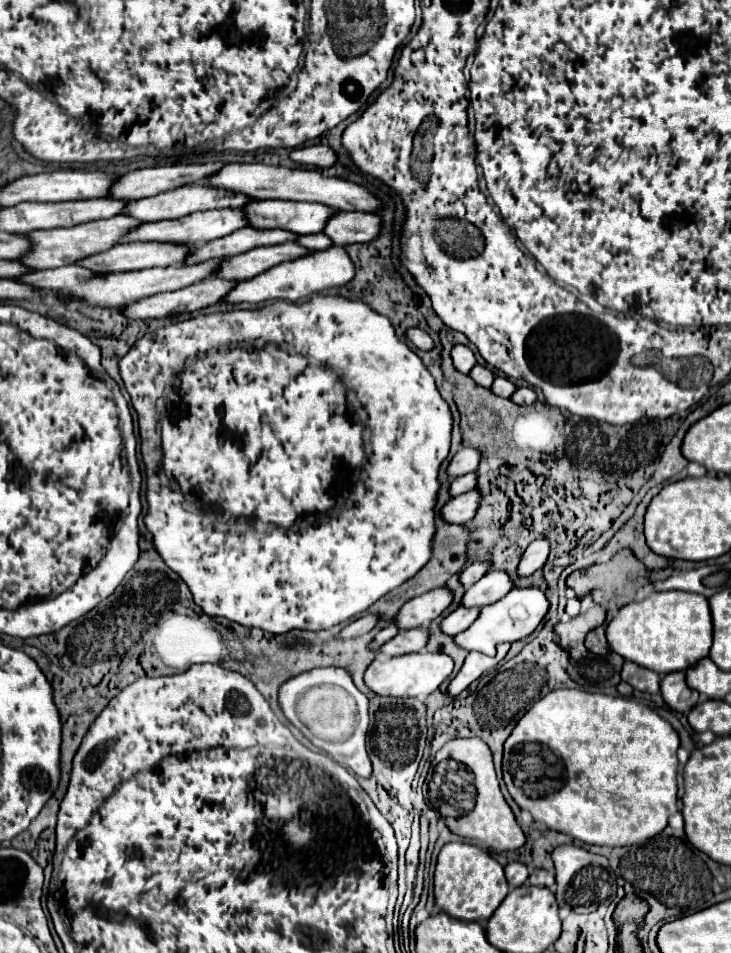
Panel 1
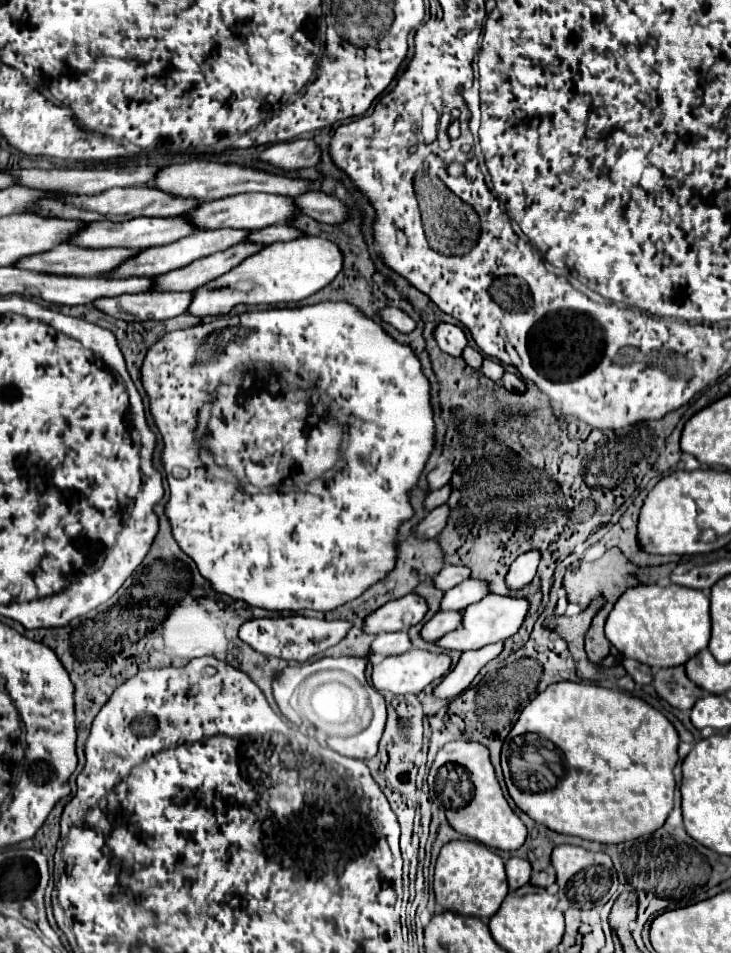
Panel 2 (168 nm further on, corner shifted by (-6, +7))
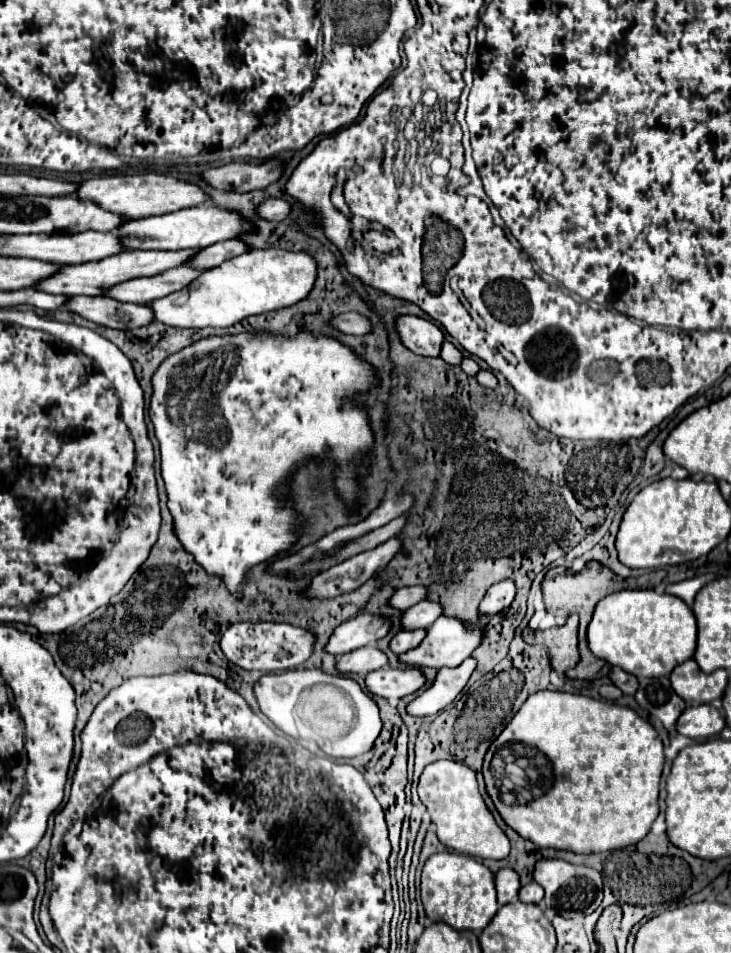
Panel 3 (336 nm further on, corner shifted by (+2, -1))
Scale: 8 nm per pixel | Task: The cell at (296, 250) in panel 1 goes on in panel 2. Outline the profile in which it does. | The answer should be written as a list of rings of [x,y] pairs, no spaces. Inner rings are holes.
[[[242,243],[234,245],[222,253],[214,253],[210,257],[202,257],[192,261],[184,269],[176,269],[170,273],[158,275],[158,289],[156,291],[194,291],[202,287],[206,281],[214,281],[220,275],[234,269],[242,259],[260,251],[262,245]]]

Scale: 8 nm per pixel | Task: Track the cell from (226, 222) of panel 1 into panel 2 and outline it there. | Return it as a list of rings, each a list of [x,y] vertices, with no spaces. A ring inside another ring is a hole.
[[[136,217],[132,221],[96,221],[96,223],[86,223],[86,229],[74,237],[74,241],[66,241],[78,247],[88,247],[88,249],[108,249],[108,247],[128,247],[128,249],[146,249],[146,247],[156,247],[156,245],[166,245],[174,243],[182,237],[188,237],[194,233],[194,227],[184,219],[184,217],[170,217],[170,219],[158,219],[158,217]]]

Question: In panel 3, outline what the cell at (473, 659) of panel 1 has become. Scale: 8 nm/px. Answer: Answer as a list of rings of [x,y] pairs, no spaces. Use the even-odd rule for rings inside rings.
[[[468,657],[460,667],[440,669],[436,675],[436,681],[428,689],[424,689],[412,703],[408,703],[406,711],[418,717],[440,713],[466,687],[474,669],[476,669],[476,659],[472,657]]]

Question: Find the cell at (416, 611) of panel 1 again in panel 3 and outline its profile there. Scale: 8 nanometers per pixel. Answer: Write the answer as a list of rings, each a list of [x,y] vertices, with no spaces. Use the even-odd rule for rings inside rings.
[[[360,613],[354,619],[344,621],[338,629],[334,629],[326,651],[334,655],[344,655],[364,645],[376,645],[378,639],[386,637],[392,627],[392,621],[374,613]]]

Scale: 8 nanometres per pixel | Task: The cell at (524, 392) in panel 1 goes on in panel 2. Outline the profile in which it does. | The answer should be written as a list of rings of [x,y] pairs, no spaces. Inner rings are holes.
[[[506,371],[506,373],[502,375],[502,385],[504,385],[508,391],[518,391],[518,393],[524,393],[524,391],[526,391],[524,381],[522,381],[516,373],[512,373],[512,371]]]

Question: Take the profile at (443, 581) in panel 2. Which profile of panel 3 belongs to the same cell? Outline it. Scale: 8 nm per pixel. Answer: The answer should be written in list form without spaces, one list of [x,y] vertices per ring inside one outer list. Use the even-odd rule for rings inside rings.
[[[416,585],[416,587],[406,587],[406,589],[398,589],[394,593],[394,597],[390,599],[390,605],[396,609],[408,609],[420,601],[424,601],[428,597],[428,589],[424,585]]]

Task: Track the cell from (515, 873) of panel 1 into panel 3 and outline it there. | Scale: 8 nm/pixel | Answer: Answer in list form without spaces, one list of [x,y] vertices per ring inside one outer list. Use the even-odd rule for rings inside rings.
[[[506,867],[506,869],[500,869],[496,873],[496,891],[498,891],[498,905],[506,905],[510,903],[518,891],[520,891],[520,877],[514,869]]]

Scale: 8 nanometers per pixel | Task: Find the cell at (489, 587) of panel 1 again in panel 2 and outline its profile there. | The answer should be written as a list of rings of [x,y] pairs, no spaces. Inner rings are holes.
[[[466,579],[444,593],[440,601],[440,611],[462,611],[466,605],[480,601],[484,595],[488,595],[484,581]]]

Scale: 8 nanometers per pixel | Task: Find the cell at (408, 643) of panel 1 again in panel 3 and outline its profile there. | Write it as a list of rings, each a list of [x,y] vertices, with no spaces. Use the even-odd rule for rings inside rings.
[[[360,647],[356,651],[338,657],[336,663],[340,673],[358,673],[358,675],[366,675],[384,665],[388,665],[388,657],[378,647]]]

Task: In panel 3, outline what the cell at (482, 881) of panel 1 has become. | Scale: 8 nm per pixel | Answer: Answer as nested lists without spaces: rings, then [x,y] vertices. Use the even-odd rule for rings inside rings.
[[[436,853],[432,855],[422,869],[420,899],[424,911],[432,923],[448,923],[456,931],[474,931],[480,933],[496,915],[496,889],[492,871],[476,861],[470,855],[460,853]]]

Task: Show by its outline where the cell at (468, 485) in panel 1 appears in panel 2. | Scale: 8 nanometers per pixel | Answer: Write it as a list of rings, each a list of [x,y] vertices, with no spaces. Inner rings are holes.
[[[444,485],[442,489],[438,489],[438,491],[432,491],[426,499],[424,499],[424,509],[426,511],[432,511],[432,509],[436,509],[436,507],[440,507],[440,505],[444,505],[446,503],[446,499],[448,499],[448,491],[450,487],[448,485]]]

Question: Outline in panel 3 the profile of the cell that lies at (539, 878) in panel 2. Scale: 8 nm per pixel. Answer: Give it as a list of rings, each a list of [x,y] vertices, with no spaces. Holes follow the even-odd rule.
[[[528,883],[520,889],[520,901],[526,901],[526,903],[540,903],[544,897],[544,889],[538,885],[538,883]]]

